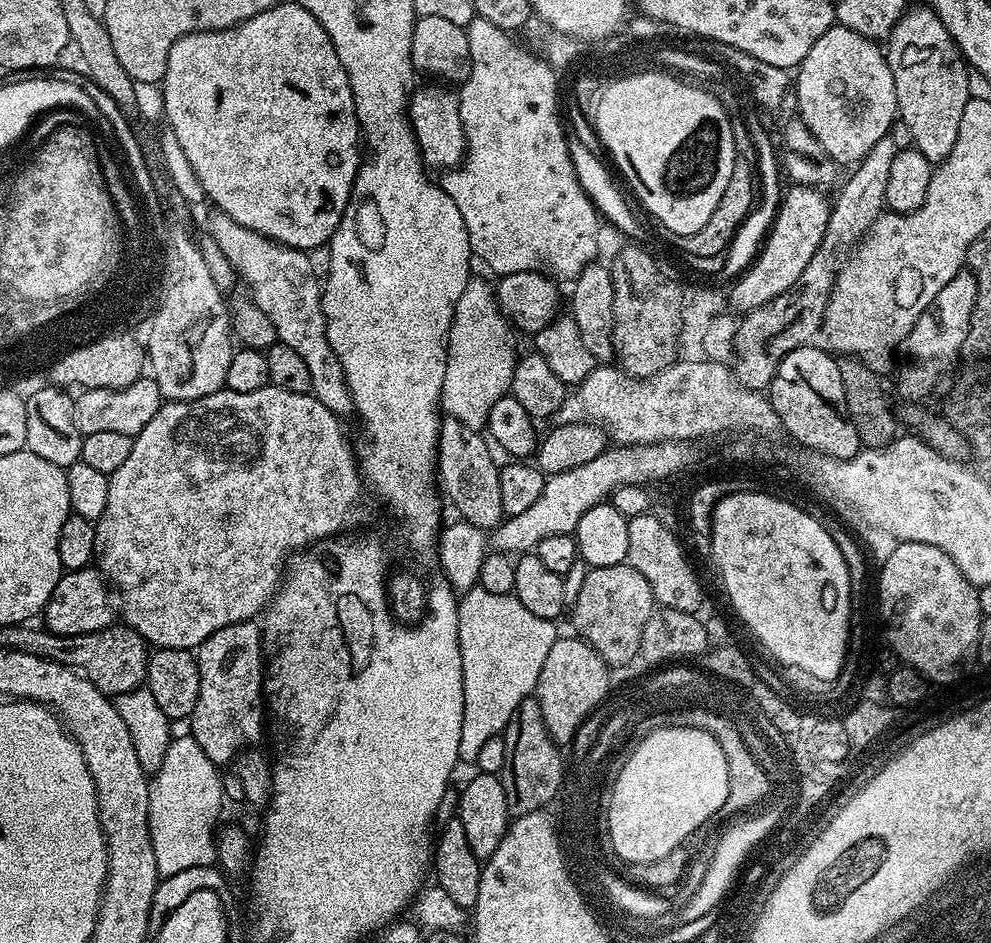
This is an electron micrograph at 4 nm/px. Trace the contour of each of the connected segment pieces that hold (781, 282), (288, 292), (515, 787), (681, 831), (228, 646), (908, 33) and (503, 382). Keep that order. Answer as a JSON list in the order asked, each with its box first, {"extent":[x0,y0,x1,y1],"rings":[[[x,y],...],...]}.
[{"extent":[730,184,832,313],"rings":[[[796,184],[790,188],[792,189],[789,192],[787,189],[783,193],[776,218],[759,250],[759,255],[752,261],[751,267],[735,281],[737,284],[732,288],[730,304],[737,313],[750,312],[765,300],[772,300],[796,287],[802,270],[806,270],[810,258],[814,258],[826,234],[828,219],[832,213],[829,197],[824,197],[825,193],[819,187]]]},{"extent":[206,211,353,418],"rings":[[[213,211],[213,216],[206,224],[207,231],[212,233],[214,242],[218,242],[222,254],[230,258],[239,277],[248,283],[250,299],[257,304],[270,318],[276,330],[276,340],[290,346],[306,361],[310,369],[311,395],[322,402],[337,418],[344,417],[346,412],[353,411],[352,396],[344,385],[342,362],[332,352],[330,342],[326,338],[324,325],[324,301],[322,299],[322,280],[316,277],[316,268],[307,251],[279,244],[269,236],[258,234],[227,216],[225,212]]]},{"extent":[502,698,566,817],"rings":[[[534,698],[523,700],[517,706],[502,735],[506,746],[502,779],[508,811],[513,817],[525,816],[559,796],[566,773],[566,760],[560,757],[561,749],[553,744],[548,735],[540,707]]]},{"extent":[609,727,728,865],"rings":[[[661,727],[649,732],[639,741],[627,754],[628,761],[617,774],[613,783],[612,797],[610,798],[609,808],[609,838],[611,840],[611,851],[616,851],[625,865],[631,864],[649,864],[658,862],[658,858],[670,854],[670,850],[681,847],[685,843],[687,836],[692,836],[708,819],[719,813],[722,802],[726,802],[728,797],[728,767],[726,766],[726,754],[722,754],[722,746],[706,730],[701,728],[679,728],[679,727]]]},{"extent":[190,618,266,766],"rings":[[[252,618],[227,624],[222,630],[214,630],[214,634],[202,641],[194,652],[200,689],[190,717],[191,736],[210,762],[217,766],[231,765],[241,752],[249,746],[256,746],[260,731],[266,728],[266,712],[262,707],[266,661],[260,629],[261,625]]]},{"extent":[886,7,969,161],"rings":[[[909,7],[901,12],[894,30],[886,37],[890,74],[894,74],[896,110],[910,126],[913,145],[930,161],[944,160],[954,150],[962,110],[966,110],[969,65],[950,30],[932,8]]]},{"extent":[440,275,518,429],"rings":[[[473,275],[466,282],[466,290],[462,290],[462,298],[458,298],[448,331],[446,378],[442,382],[440,402],[451,419],[483,429],[494,402],[509,395],[518,359],[512,335],[514,329],[496,301],[493,281]]]}]

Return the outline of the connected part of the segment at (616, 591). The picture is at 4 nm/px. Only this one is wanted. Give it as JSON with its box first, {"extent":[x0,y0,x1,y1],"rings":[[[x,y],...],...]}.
{"extent":[571,562,654,666],"rings":[[[627,562],[615,564],[614,566],[602,566],[601,568],[589,568],[586,574],[586,582],[582,582],[582,590],[578,593],[578,602],[571,605],[572,624],[575,635],[579,639],[585,640],[591,648],[604,660],[605,664],[615,666],[615,664],[631,665],[640,655],[640,643],[642,642],[642,630],[646,626],[648,619],[652,617],[654,611],[654,601],[650,582],[638,574]]]}

